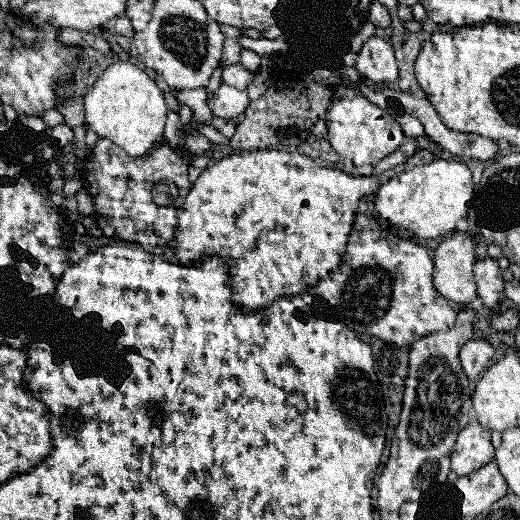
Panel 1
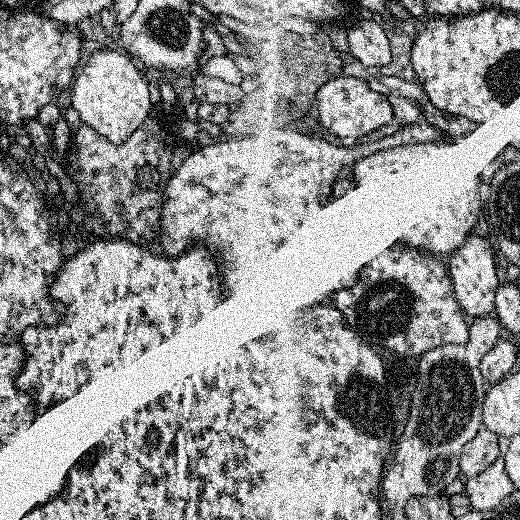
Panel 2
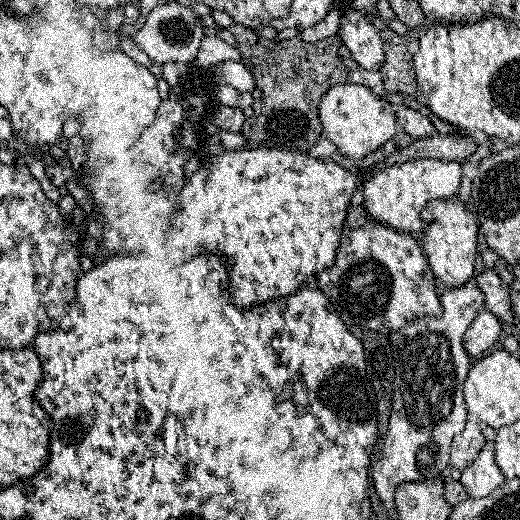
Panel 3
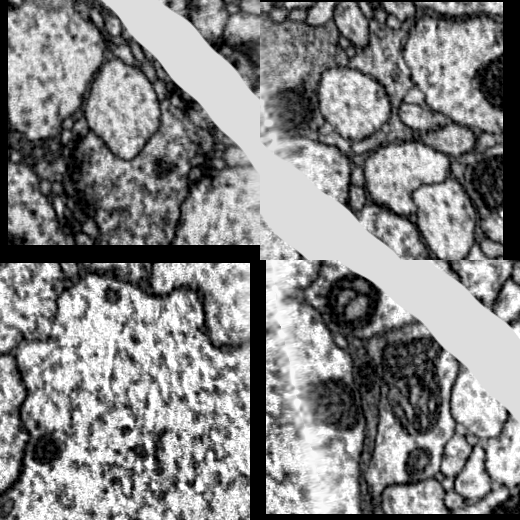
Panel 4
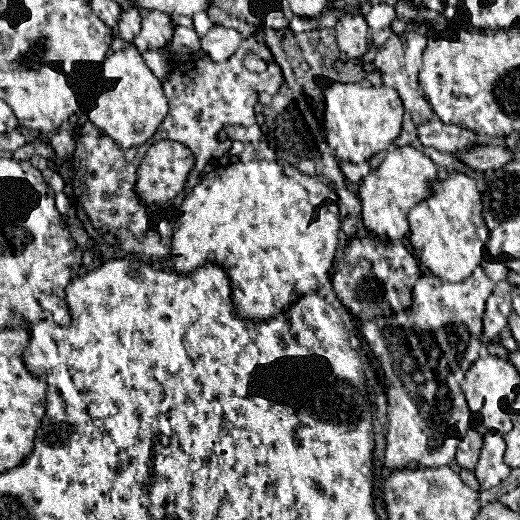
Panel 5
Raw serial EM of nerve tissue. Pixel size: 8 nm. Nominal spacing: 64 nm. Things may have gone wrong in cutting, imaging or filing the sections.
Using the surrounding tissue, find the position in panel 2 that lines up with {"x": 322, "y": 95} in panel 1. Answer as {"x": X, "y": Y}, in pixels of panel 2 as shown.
{"x": 314, "y": 77}

